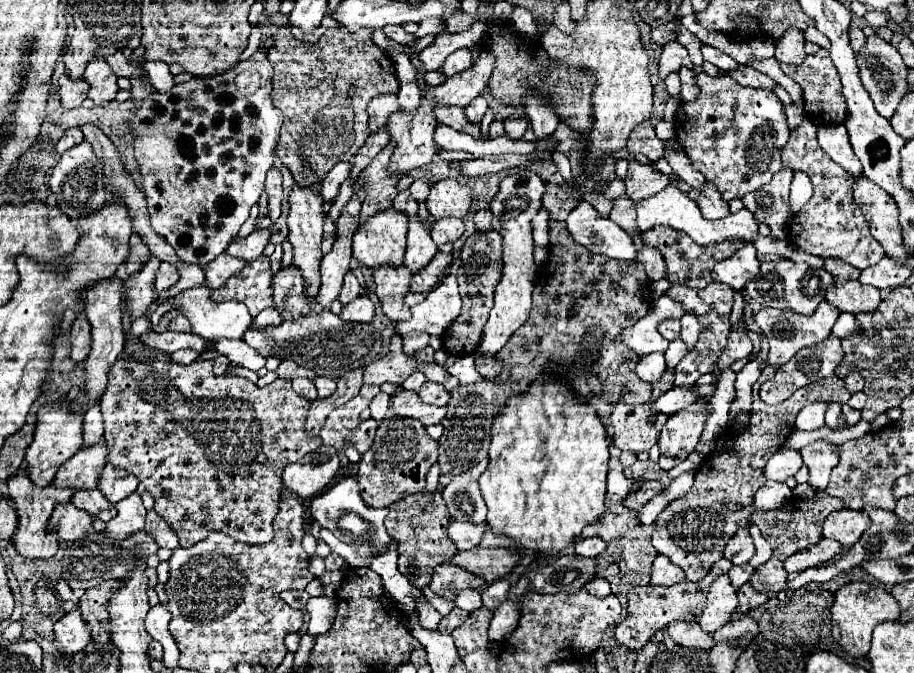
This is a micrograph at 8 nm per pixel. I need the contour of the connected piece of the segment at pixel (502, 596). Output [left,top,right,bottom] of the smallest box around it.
[482,579,510,613]

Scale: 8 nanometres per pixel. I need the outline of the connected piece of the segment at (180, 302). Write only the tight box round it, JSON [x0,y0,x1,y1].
[154,287,252,341]

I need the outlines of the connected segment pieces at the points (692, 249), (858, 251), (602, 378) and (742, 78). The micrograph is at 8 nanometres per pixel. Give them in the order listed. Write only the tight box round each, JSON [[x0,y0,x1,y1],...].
[[644,227,744,287],[782,117,886,269],[492,221,652,405],[728,65,776,89]]

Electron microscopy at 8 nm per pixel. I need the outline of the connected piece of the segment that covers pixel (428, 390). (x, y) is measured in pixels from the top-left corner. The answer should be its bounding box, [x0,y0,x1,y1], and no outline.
[418,381,450,405]

